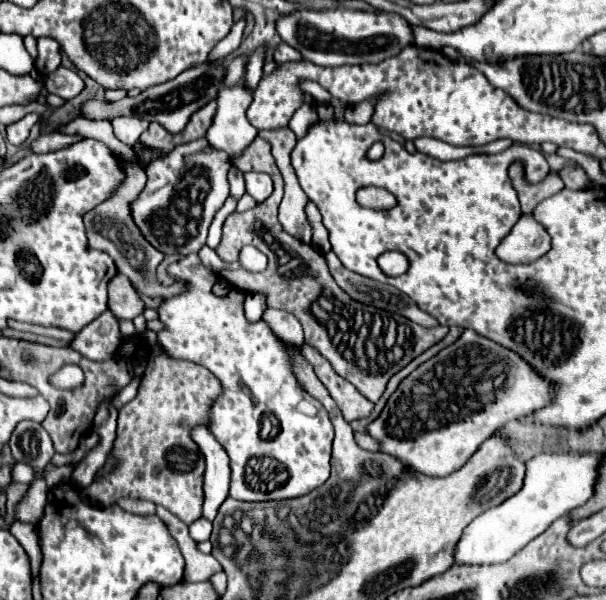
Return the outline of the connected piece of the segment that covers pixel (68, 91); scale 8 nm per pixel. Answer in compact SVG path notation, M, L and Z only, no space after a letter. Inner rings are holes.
M60 66L60 68L56 68L56 72L48 72L44 76L44 88L50 94L56 94L64 100L70 100L70 98L74 98L76 94L82 92L84 82L74 70L68 70L68 68Z

